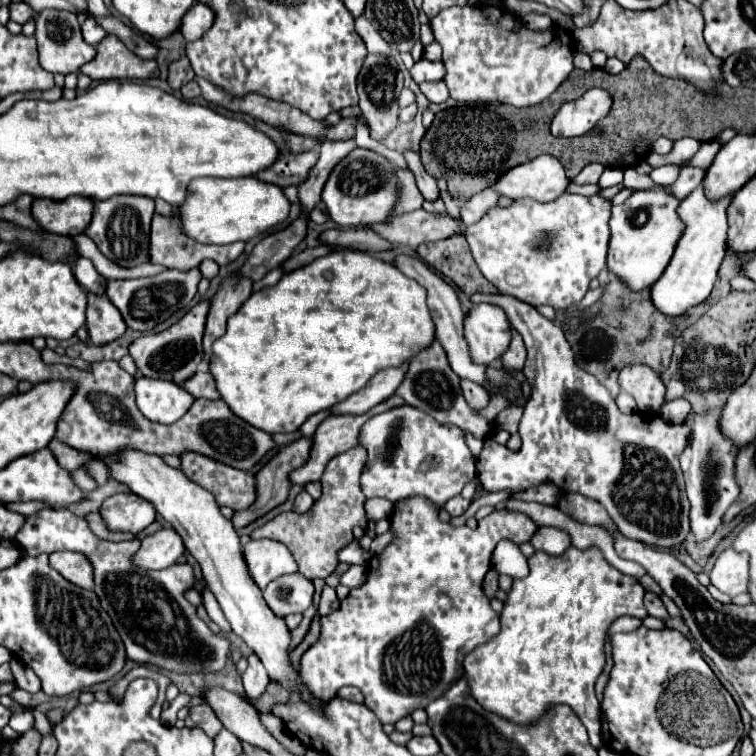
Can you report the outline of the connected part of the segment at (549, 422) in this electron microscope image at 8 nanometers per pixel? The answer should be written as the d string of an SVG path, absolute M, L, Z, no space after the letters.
M474 293L470 297L472 303L496 303L500 305L506 315L510 317L512 327L524 337L528 359L524 367L524 375L532 385L532 397L524 407L524 417L520 423L522 435L522 449L517 452L510 451L507 447L498 444L488 437L484 441L482 453L476 457L476 475L488 493L496 491L510 491L518 493L528 487L536 487L542 483L554 483L556 487L568 493L580 493L604 505L612 521L618 525L624 537L654 545L654 547L676 547L680 545L688 531L688 497L684 487L684 477L680 471L680 453L688 445L690 427L686 423L674 425L662 421L658 413L622 413L614 399L610 397L608 389L600 385L596 377L586 373L582 367L576 365L574 353L564 337L560 325L546 319L536 307L518 301L512 295L504 293Z

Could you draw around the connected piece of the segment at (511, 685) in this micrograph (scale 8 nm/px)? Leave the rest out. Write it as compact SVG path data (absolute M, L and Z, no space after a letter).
M570 545L562 555L536 551L528 557L528 565L530 575L524 579L514 579L514 585L508 591L504 609L500 613L500 633L492 641L478 645L464 659L464 675L470 685L470 695L484 709L522 725L536 721L548 709L548 705L566 703L582 719L584 727L588 729L590 743L600 749L604 743L600 731L600 703L594 695L594 685L606 663L604 637L610 623L620 615L634 615L640 619L648 617L642 603L646 591L638 579L614 569L596 545L584 551Z

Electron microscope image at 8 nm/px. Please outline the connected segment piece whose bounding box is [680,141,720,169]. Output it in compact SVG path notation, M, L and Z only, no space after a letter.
M706 141L706 143L702 143L702 147L698 149L698 153L696 153L688 163L684 163L684 165L680 165L680 167L702 167L702 169L706 169L706 167L710 167L710 163L714 161L718 149L720 149L720 143L718 143L718 141Z

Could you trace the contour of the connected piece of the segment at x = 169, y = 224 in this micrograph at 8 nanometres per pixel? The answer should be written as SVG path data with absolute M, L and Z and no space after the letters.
M154 213L152 217L152 231L150 231L150 261L164 265L168 269L178 269L178 271L188 271L192 267L198 267L204 259L212 259L218 265L228 265L232 261L238 259L238 255L244 251L244 241L236 241L232 245L202 245L196 243L188 237L184 237L184 231L180 229L180 213L176 213L172 217L164 217L160 213Z

